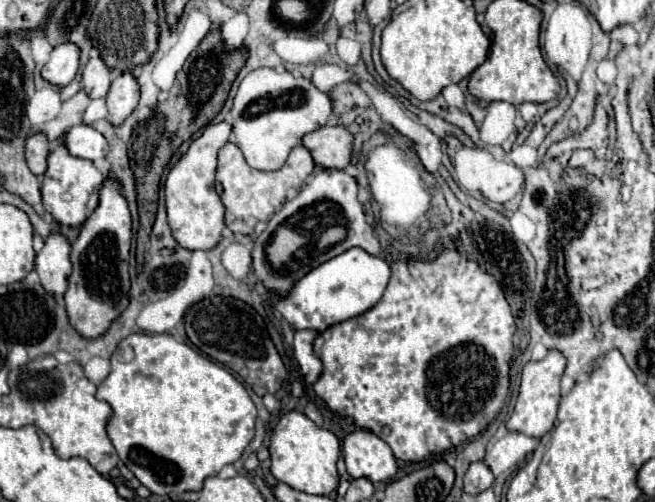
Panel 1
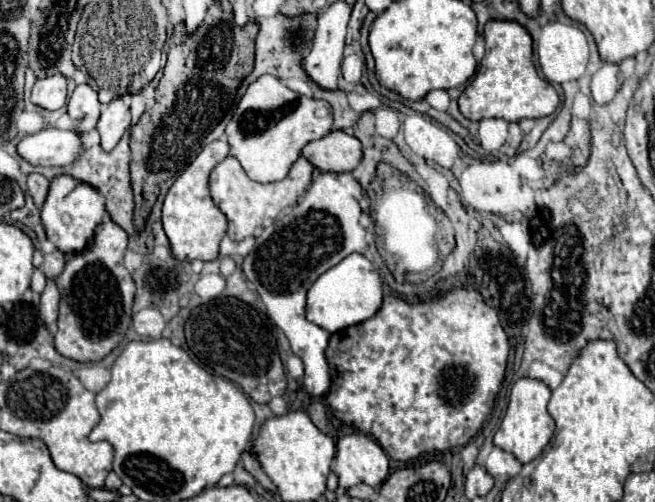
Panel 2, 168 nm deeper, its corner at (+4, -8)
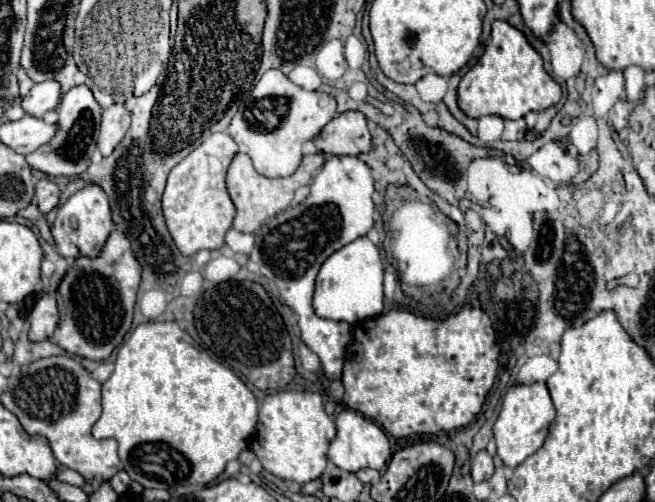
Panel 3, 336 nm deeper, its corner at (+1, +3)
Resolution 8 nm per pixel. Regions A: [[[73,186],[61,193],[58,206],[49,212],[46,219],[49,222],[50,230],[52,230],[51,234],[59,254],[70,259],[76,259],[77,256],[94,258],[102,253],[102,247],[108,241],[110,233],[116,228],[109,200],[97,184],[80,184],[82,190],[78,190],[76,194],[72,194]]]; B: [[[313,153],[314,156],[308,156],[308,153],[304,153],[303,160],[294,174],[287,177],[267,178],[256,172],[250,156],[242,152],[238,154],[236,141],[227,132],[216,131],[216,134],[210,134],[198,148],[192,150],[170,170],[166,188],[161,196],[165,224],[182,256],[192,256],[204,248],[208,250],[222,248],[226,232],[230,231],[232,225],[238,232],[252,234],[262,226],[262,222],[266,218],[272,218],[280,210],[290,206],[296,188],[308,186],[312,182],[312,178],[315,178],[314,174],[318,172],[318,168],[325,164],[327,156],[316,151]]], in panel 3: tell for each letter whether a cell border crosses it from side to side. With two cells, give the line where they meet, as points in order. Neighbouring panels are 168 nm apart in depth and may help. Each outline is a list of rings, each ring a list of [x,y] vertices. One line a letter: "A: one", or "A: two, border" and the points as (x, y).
A: one
B: two, border (237, 153), (227, 167), (224, 180), (229, 198), (235, 207), (233, 224)

